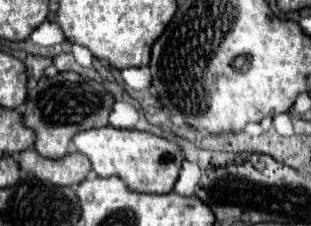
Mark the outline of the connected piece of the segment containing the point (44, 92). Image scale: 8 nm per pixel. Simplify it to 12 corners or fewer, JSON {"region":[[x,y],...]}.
{"region":[[75,72],[41,78],[23,122],[63,158],[77,132],[109,124],[115,98]]}

